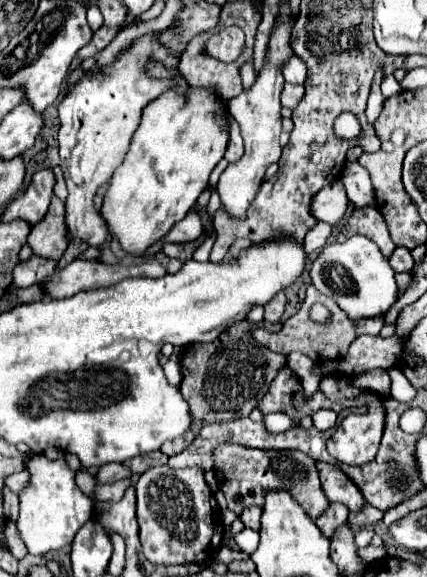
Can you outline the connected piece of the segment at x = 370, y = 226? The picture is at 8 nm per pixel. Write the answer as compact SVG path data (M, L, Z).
M376 207L356 209L352 213L350 221L338 233L338 243L344 243L344 241L348 241L354 235L370 237L380 247L384 257L390 257L392 251L396 249L390 233L388 233L388 225L386 225L384 217L380 217L380 211Z

